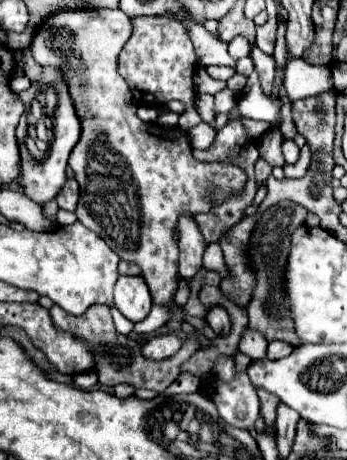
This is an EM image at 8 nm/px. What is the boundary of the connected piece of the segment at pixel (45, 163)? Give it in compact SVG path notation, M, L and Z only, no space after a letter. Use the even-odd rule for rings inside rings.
M47 68L45 74L43 74L43 78L41 78L39 82L33 82L29 90L19 92L17 96L19 96L19 98L23 100L23 104L25 104L25 114L23 114L23 118L21 118L19 126L17 126L17 142L19 142L19 152L21 152L19 190L21 190L27 198L31 198L33 202L37 202L37 204L43 206L45 202L53 200L53 198L59 194L59 190L65 186L65 182L67 182L67 174L65 174L65 170L67 170L67 160L69 160L69 154L71 154L73 146L77 144L79 132L81 132L81 128L79 128L79 118L77 118L77 114L75 114L75 110L73 110L73 102L71 102L71 98L69 98L69 92L65 90L65 82L63 82L61 74L57 74L55 70L49 70L49 68ZM45 86L51 86L51 88L55 90L55 94L57 94L57 100L59 100L59 102L57 102L57 108L55 108L55 114L53 114L53 120L51 120L51 130L53 130L53 136L51 136L51 138L53 138L53 142L39 140L39 136L37 136L35 130L33 130L33 132L23 132L23 130L29 130L27 114L29 114L29 110L31 110L31 102L35 100L35 96L37 96Z

